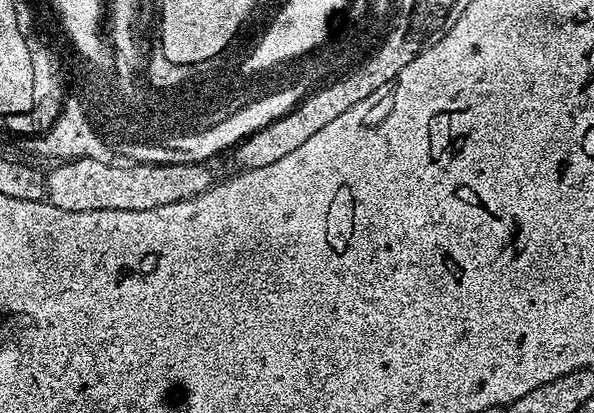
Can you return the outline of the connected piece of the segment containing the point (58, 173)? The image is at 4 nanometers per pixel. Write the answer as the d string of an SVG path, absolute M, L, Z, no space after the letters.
M78 156L57 165L57 168L47 169L46 172L46 199L49 204L58 206L58 210L152 210L154 206L166 206L170 202L194 198L214 183L207 163L114 166L98 162L94 156Z

